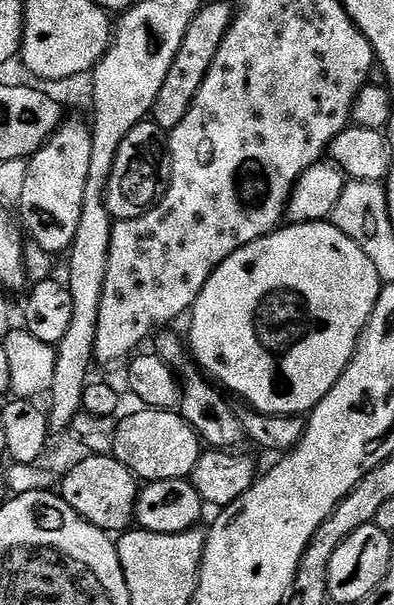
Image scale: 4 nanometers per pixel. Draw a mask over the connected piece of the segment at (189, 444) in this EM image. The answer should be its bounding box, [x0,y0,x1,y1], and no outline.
[112,408,203,483]

